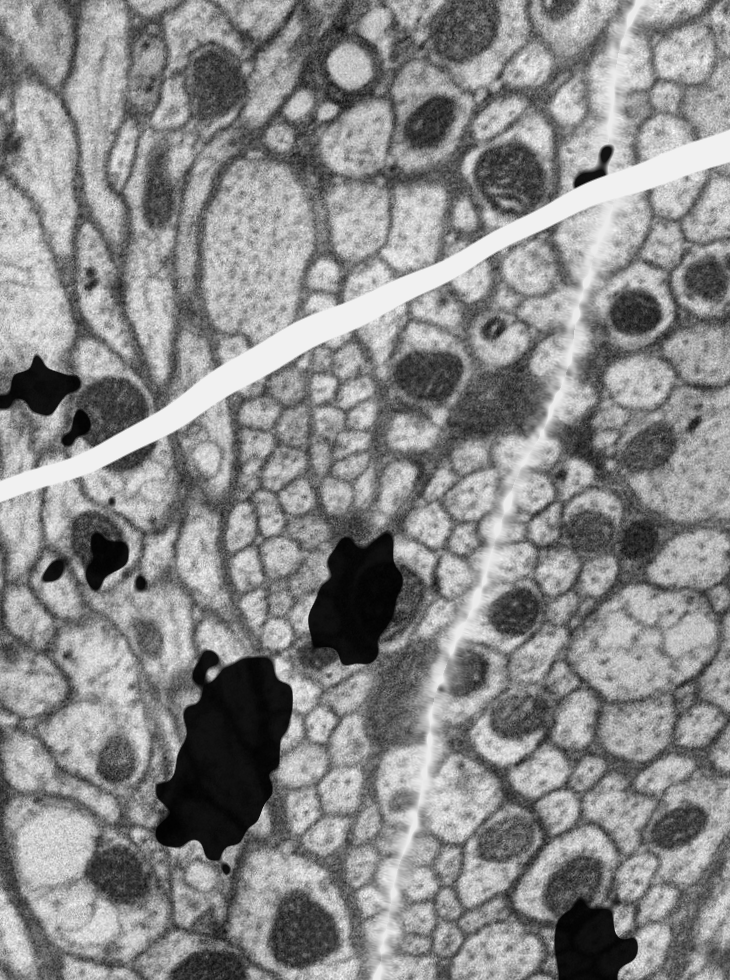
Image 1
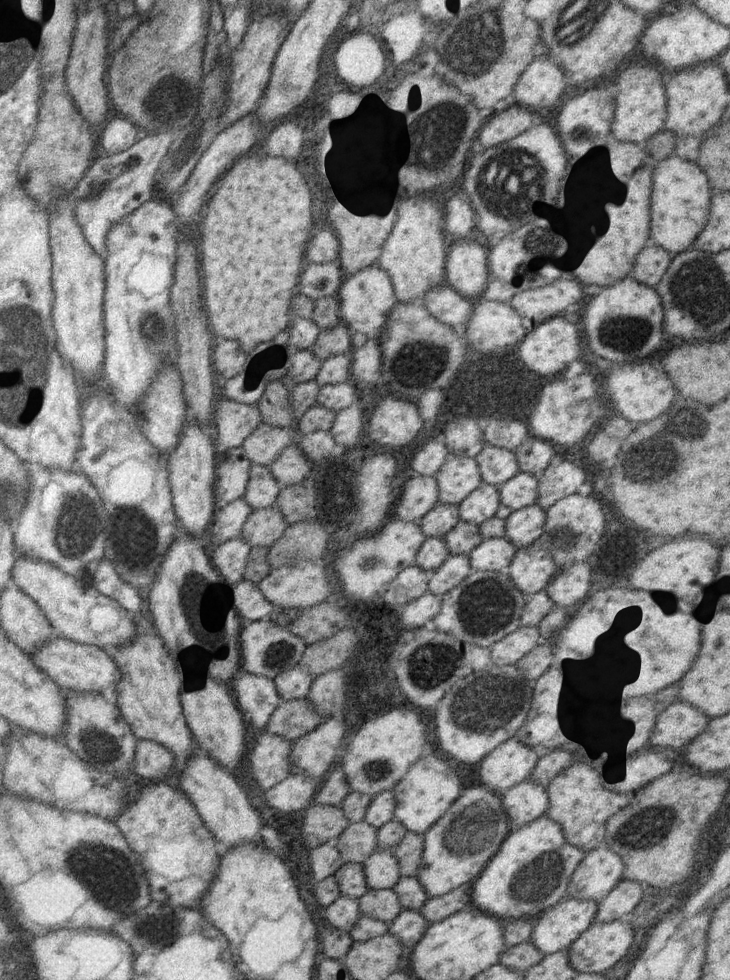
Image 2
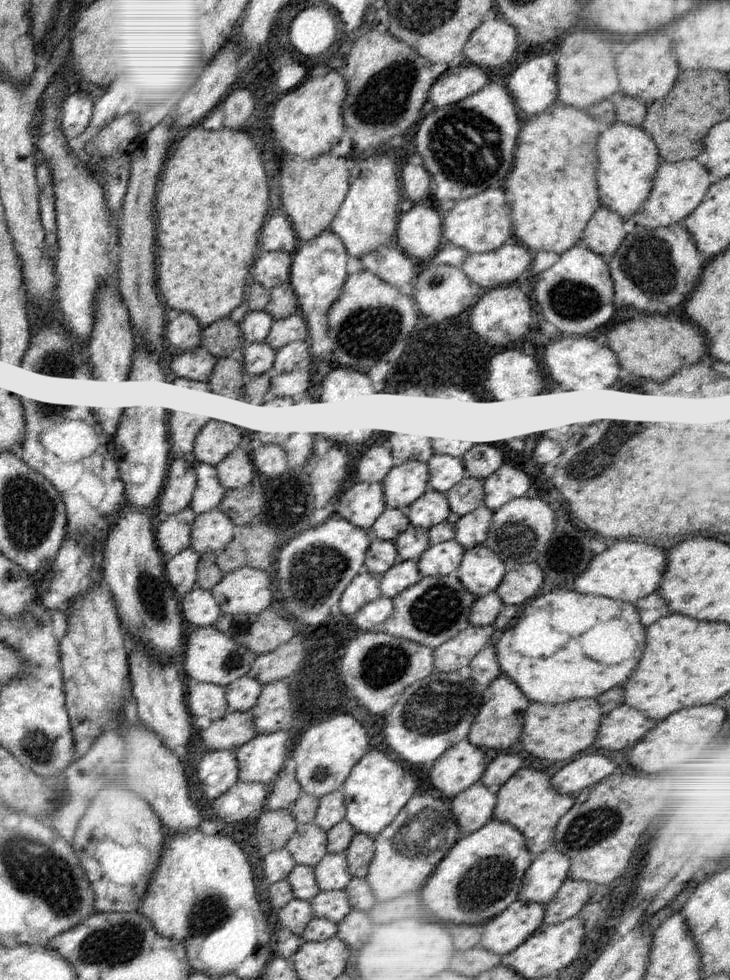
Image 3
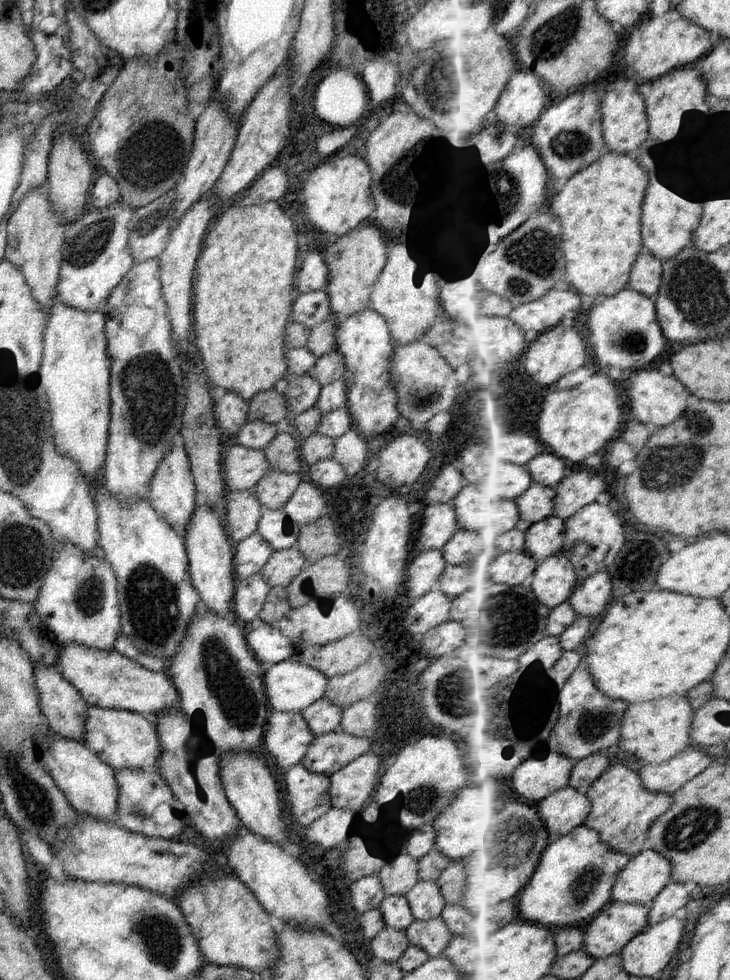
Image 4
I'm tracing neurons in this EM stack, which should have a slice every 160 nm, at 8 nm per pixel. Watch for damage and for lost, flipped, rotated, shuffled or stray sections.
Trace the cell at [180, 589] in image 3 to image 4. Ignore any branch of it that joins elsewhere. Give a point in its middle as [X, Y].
[249, 594]

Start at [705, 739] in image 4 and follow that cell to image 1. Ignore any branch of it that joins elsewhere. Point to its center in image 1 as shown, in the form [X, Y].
[697, 728]

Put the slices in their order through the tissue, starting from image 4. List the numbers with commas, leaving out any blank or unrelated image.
4, 2, 3, 1

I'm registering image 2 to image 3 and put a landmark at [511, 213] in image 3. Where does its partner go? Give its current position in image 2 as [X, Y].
[557, 244]

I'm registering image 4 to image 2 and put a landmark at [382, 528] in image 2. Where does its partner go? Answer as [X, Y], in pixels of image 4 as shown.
[393, 561]

